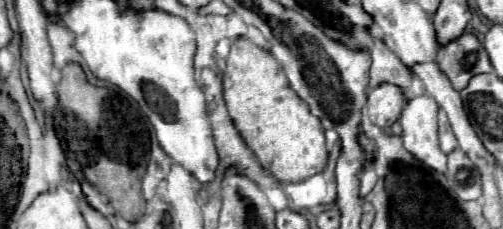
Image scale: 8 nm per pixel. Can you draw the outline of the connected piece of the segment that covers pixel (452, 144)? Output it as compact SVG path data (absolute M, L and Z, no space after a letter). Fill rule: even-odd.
M439 110L439 146L445 154L449 154L457 148L455 134L451 132L451 126L447 124L447 114L443 110Z

